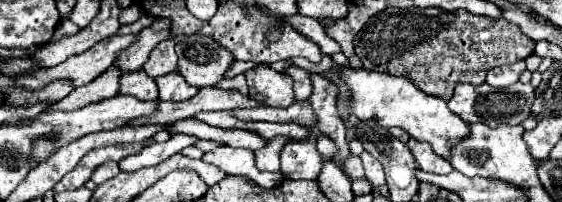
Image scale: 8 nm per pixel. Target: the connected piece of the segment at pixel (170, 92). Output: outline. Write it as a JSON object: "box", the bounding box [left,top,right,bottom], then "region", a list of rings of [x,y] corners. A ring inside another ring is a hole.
{"box":[157,72,197,100],"region":[[[171,72],[167,76],[157,78],[157,88],[159,88],[159,100],[189,100],[197,94],[197,88],[187,84],[185,78],[179,72]]]}

